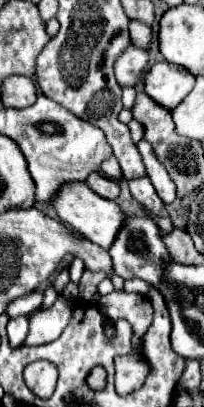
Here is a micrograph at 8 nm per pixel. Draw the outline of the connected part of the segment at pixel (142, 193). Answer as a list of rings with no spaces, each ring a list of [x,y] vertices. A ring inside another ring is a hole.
[[[146,176],[128,180],[128,186],[130,186],[132,196],[134,196],[140,204],[144,204],[146,210],[150,210],[150,212],[154,212],[154,214],[158,214],[158,216],[168,216],[168,210],[166,210],[164,202],[158,198],[152,182],[150,182]]]

